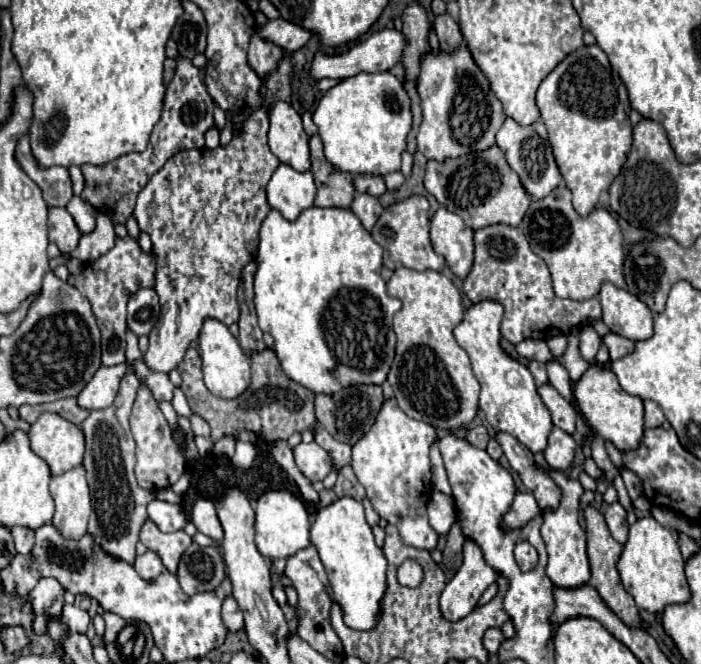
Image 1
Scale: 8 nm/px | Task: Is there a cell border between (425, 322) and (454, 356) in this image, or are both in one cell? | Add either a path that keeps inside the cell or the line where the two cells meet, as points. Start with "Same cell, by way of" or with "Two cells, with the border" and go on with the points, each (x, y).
Same cell, by way of (435, 331)

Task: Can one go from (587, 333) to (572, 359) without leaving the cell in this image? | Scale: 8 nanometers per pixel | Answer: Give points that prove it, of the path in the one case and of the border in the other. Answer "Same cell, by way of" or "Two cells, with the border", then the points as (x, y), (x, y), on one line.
Two cells, with the border (581, 330), (581, 332), (579, 332), (578, 337), (579, 354), (581, 355), (581, 358), (583, 358), (583, 360), (594, 362)

